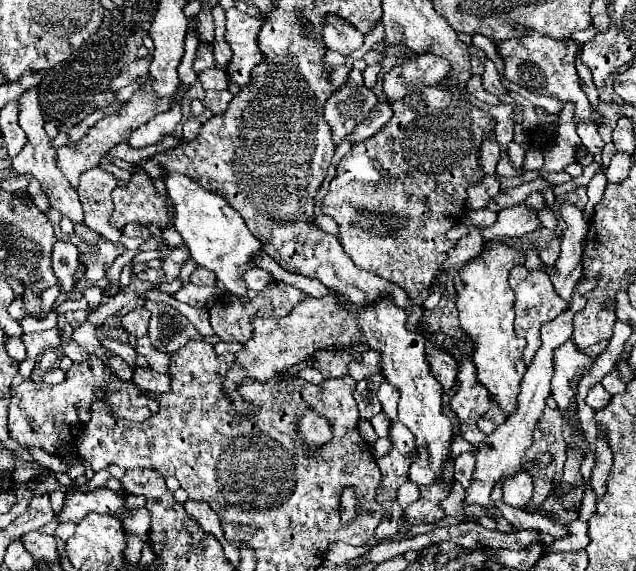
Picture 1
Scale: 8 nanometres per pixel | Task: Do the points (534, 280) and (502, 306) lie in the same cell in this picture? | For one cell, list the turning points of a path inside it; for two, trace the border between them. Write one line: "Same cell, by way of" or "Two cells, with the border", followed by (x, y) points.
Two cells, with the border (523, 265), (516, 265), (510, 271), (509, 284), (515, 291), (514, 329), (518, 337), (524, 338), (527, 341), (522, 357), (527, 366)

